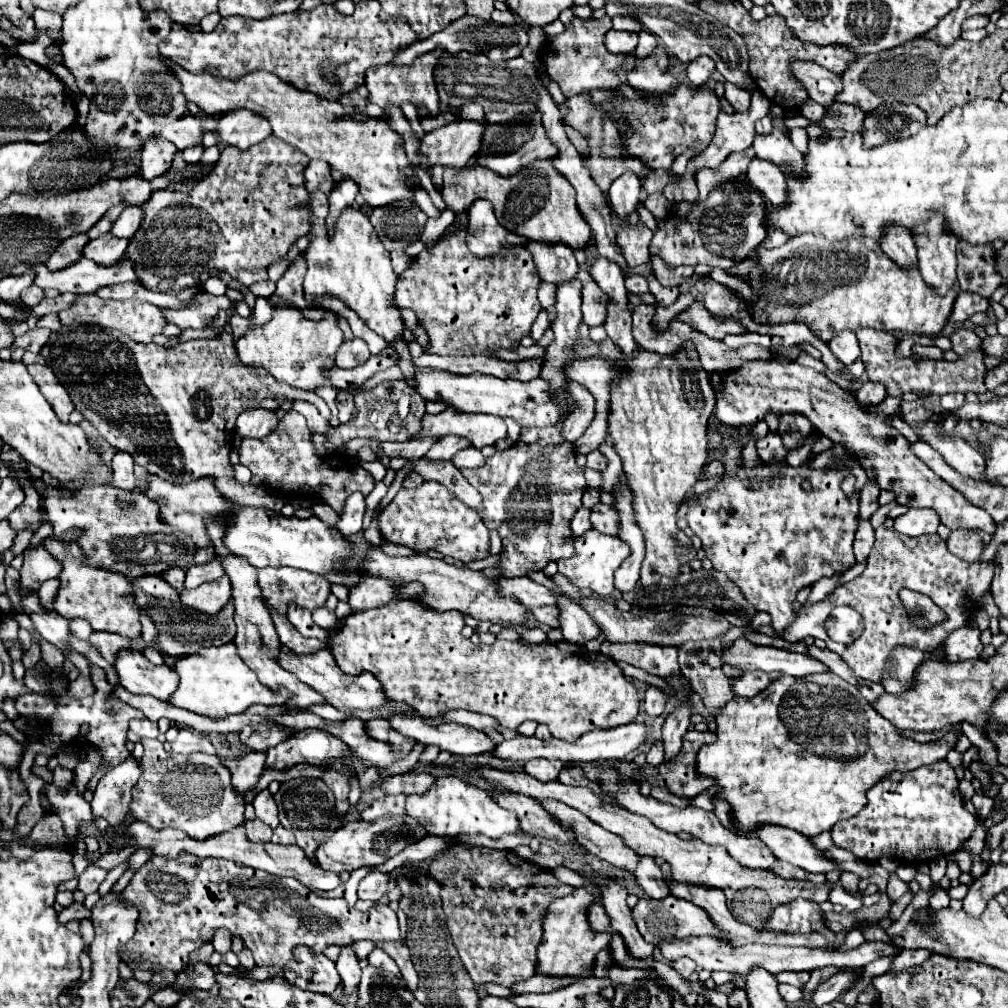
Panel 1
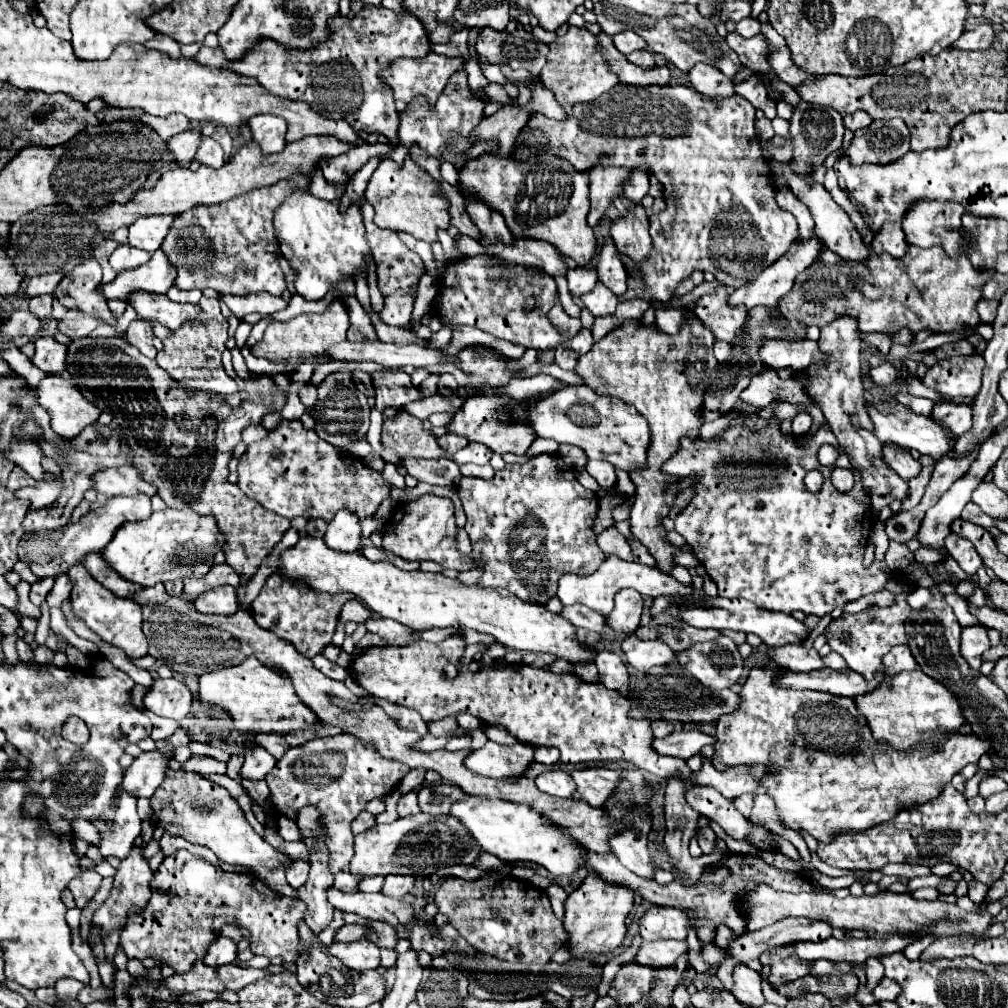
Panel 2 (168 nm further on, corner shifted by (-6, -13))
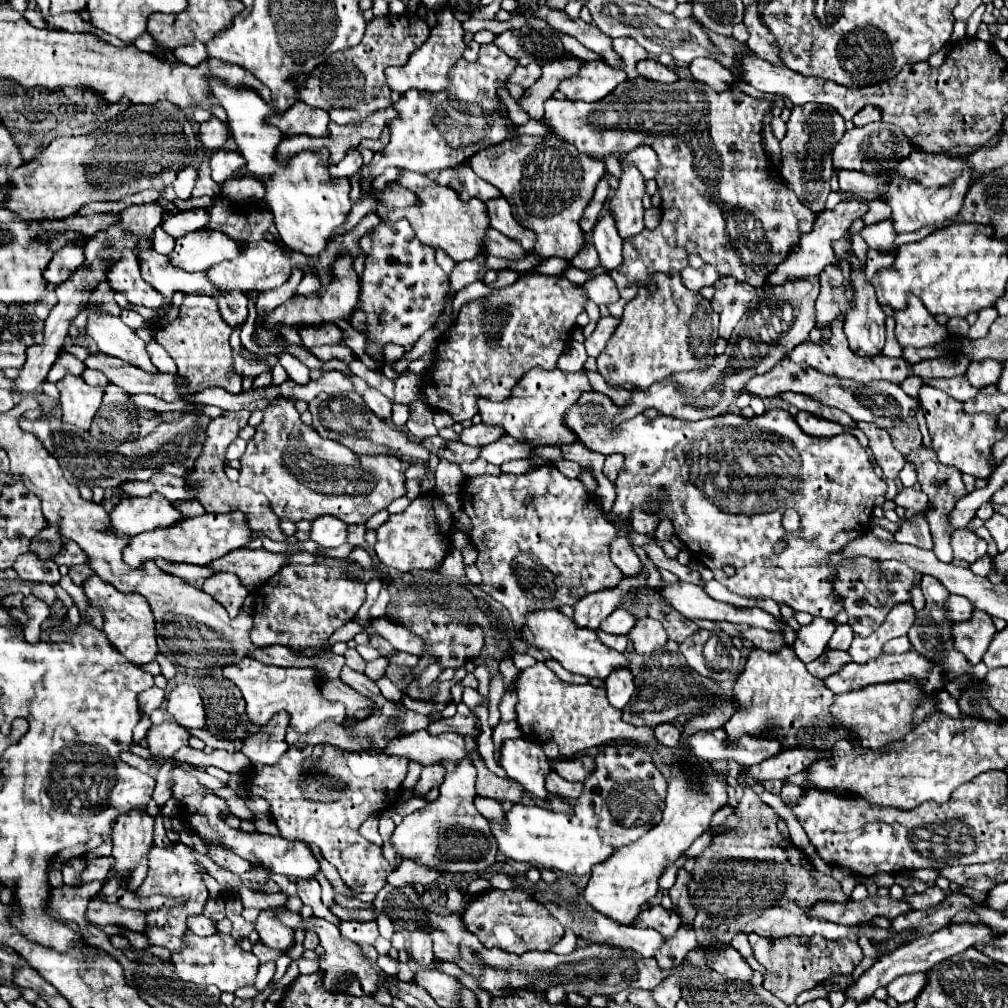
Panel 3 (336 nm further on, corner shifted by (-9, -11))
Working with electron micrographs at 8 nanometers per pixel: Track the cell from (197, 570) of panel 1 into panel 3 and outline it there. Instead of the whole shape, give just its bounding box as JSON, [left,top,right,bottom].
[208,548,290,592]

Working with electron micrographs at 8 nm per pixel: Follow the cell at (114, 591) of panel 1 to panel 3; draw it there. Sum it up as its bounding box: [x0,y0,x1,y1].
[84,574,158,666]

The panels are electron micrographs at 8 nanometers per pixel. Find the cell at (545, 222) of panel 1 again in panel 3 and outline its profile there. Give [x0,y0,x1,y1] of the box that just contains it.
[470,134,606,260]

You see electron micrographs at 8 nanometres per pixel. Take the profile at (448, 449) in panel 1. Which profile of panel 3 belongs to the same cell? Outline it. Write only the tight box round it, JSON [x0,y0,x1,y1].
[480,436,534,466]

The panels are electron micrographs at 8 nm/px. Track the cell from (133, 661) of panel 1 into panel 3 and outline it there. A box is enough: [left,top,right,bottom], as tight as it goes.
[168,684,206,728]

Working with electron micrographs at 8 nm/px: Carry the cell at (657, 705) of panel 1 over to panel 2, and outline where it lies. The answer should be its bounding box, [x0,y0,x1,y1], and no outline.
[651,720,673,738]

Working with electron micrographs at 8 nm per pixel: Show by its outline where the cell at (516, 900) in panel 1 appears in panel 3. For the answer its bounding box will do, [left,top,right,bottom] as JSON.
[464,890,564,954]

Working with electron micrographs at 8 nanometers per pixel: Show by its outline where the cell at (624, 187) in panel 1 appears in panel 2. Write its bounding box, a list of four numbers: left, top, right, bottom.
[625,166,649,204]

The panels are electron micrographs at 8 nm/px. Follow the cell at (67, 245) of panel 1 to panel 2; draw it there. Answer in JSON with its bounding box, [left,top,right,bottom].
[55,256,115,324]

